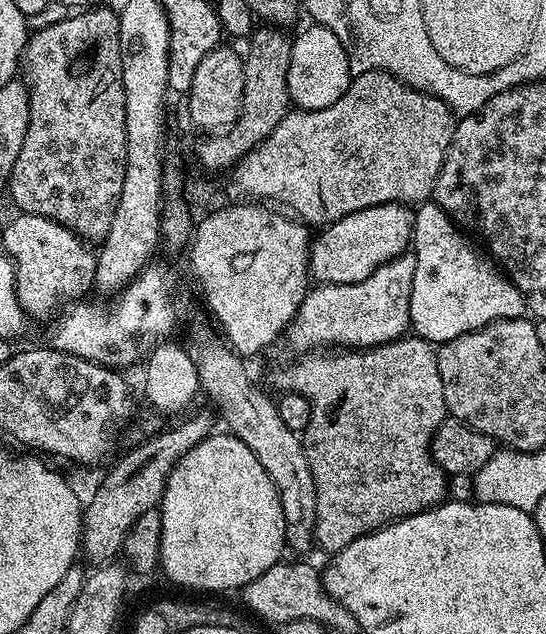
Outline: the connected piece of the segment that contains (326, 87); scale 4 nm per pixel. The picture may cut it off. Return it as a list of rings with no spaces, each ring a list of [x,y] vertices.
[[[311,23],[297,37],[293,37],[290,45],[290,65],[288,66],[288,94],[293,107],[298,110],[311,112],[324,110],[324,106],[332,106],[348,90],[352,73],[348,66],[348,54],[332,34],[324,26]]]

